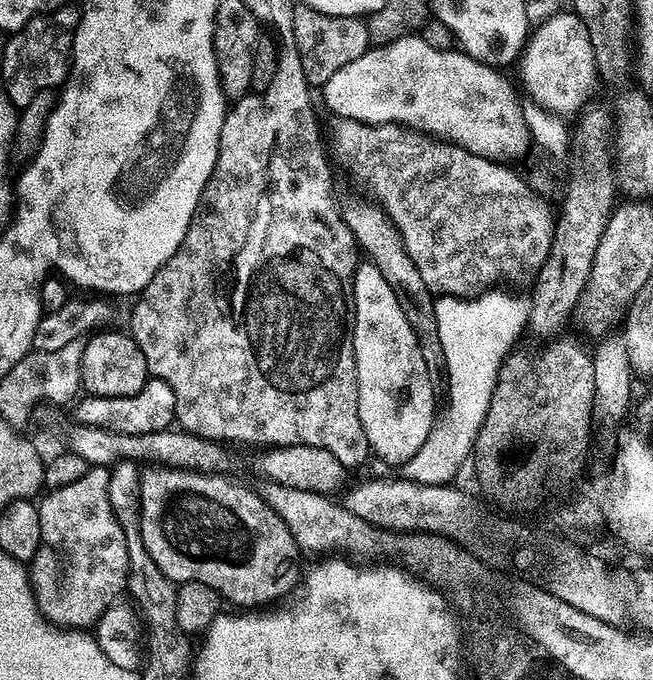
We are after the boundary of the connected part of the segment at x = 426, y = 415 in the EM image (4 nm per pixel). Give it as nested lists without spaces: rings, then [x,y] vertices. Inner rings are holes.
[[[357,263],[350,303],[354,362],[358,370],[358,418],[362,418],[371,455],[399,466],[422,450],[422,442],[426,442],[426,434],[430,434],[436,421],[434,377],[428,373],[429,364],[422,358],[418,338],[378,266]]]

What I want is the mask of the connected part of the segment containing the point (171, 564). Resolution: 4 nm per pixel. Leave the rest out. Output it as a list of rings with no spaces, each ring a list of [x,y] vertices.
[[[145,467],[140,474],[140,533],[144,548],[150,558],[154,558],[154,566],[173,584],[205,584],[244,610],[283,601],[289,595],[287,592],[292,587],[293,591],[302,580],[302,553],[284,519],[265,502],[259,491],[251,492],[246,485],[227,480],[224,474]]]

